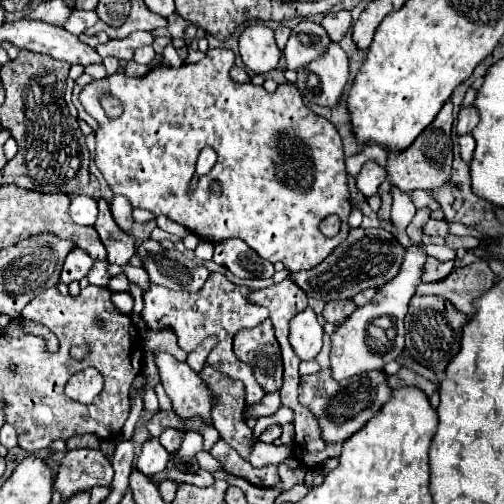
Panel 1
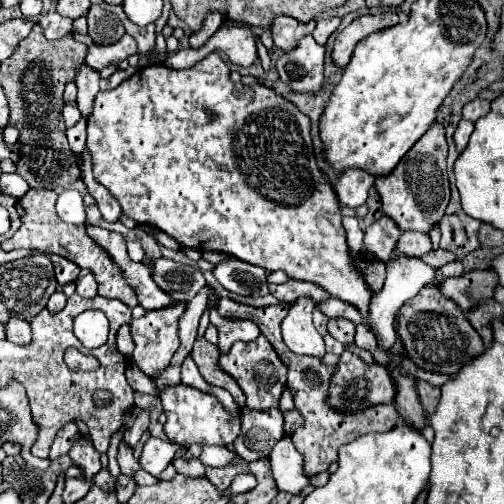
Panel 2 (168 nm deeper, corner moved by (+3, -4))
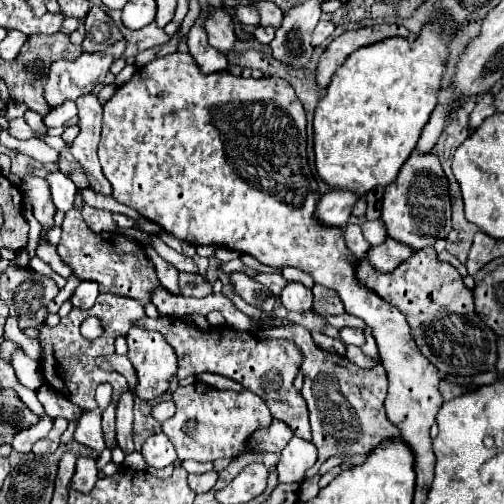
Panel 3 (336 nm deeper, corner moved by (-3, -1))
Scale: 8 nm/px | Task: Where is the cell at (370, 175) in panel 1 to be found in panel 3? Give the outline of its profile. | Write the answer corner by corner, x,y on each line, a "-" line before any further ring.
327,191
315,207
315,221
327,227
345,227
351,215
351,209
359,197
345,191

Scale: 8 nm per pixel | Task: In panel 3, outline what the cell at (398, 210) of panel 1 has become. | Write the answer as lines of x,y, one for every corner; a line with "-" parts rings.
363,221
361,223
363,235
371,245
381,245
385,241
385,229
381,221

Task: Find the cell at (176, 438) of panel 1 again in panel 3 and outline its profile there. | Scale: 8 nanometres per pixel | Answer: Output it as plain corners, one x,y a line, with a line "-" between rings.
209,471
209,473
203,473
203,475
189,475
189,487
195,493
205,493
205,491
213,489
215,481
217,481
217,473
215,471

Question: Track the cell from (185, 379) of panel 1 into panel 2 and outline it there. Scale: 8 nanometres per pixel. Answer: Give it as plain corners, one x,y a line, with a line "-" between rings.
179,382
177,386
165,386
159,398
161,398
161,404
163,404
163,412
167,416
167,422
165,422
163,430
165,430
167,438
171,438
177,444
191,446
193,442
197,442
197,444
229,446
239,436
241,422
237,418
233,418
219,404
219,400
213,398
211,394
205,394
197,388
191,388
191,386
185,386
185,384

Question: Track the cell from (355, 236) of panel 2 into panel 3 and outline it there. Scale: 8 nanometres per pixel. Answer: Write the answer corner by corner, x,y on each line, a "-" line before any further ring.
347,225
345,229
343,229
343,235
345,235
345,243
347,243
347,249
351,251
351,255
353,255
353,259
355,259
355,263
361,263
363,261
363,257
365,257
365,253
369,251
369,243
365,241
365,237
363,237
363,233
361,233
361,227
359,225

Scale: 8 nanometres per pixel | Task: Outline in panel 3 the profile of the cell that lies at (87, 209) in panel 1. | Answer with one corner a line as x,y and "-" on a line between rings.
53,171
53,173
47,173
45,177
47,185
49,185
49,191
51,191
51,197
53,197
53,203
59,211
69,211
73,209
73,201
77,197
77,187
75,183
63,175
61,171

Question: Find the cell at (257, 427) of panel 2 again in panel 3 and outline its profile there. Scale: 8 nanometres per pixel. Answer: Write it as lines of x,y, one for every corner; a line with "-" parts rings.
273,421
267,429
259,429
259,433
253,435
253,451
273,451
273,453
281,453
285,449
285,445
291,441
293,433
291,429
287,429
287,425
283,421

